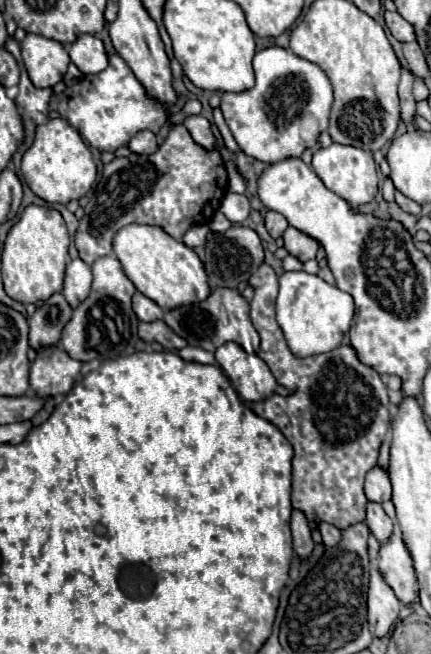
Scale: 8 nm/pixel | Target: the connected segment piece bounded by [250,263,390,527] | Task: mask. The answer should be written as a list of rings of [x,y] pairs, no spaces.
[[[262,263],[260,269],[252,275],[250,285],[256,289],[254,299],[250,303],[252,305],[250,317],[252,317],[256,331],[260,333],[258,355],[268,363],[278,385],[288,387],[288,389],[296,389],[296,393],[290,397],[280,397],[274,393],[272,397],[250,405],[256,415],[274,423],[294,447],[292,507],[300,509],[308,517],[310,523],[314,517],[318,517],[320,521],[326,521],[334,527],[350,527],[352,523],[360,523],[360,521],[364,521],[364,503],[366,503],[366,495],[362,489],[364,477],[376,465],[380,443],[382,443],[382,439],[388,431],[388,425],[390,425],[390,401],[388,401],[386,385],[382,383],[380,375],[372,367],[364,365],[358,359],[352,345],[340,345],[334,351],[306,357],[306,359],[296,357],[288,349],[282,329],[276,323],[274,301],[278,295],[278,277],[276,277],[274,269],[270,265]]]

